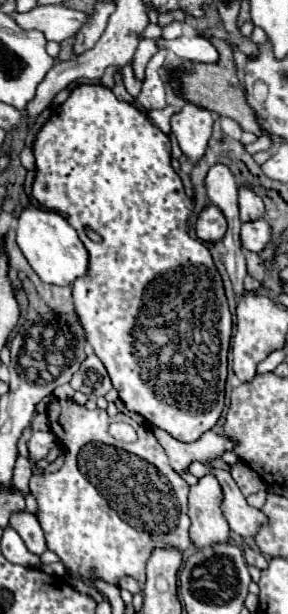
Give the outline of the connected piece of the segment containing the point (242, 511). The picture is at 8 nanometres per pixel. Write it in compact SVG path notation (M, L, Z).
M193 461L189 465L189 471L195 477L203 477L207 473L217 475L221 489L223 489L223 503L221 503L223 515L229 521L229 527L233 533L237 533L241 537L255 537L257 529L261 529L261 525L265 525L265 521L269 521L265 517L265 513L261 513L261 509L255 509L247 503L247 499L239 491L239 487L233 481L233 477L229 475L229 471L213 469L213 467L207 467L199 461Z

